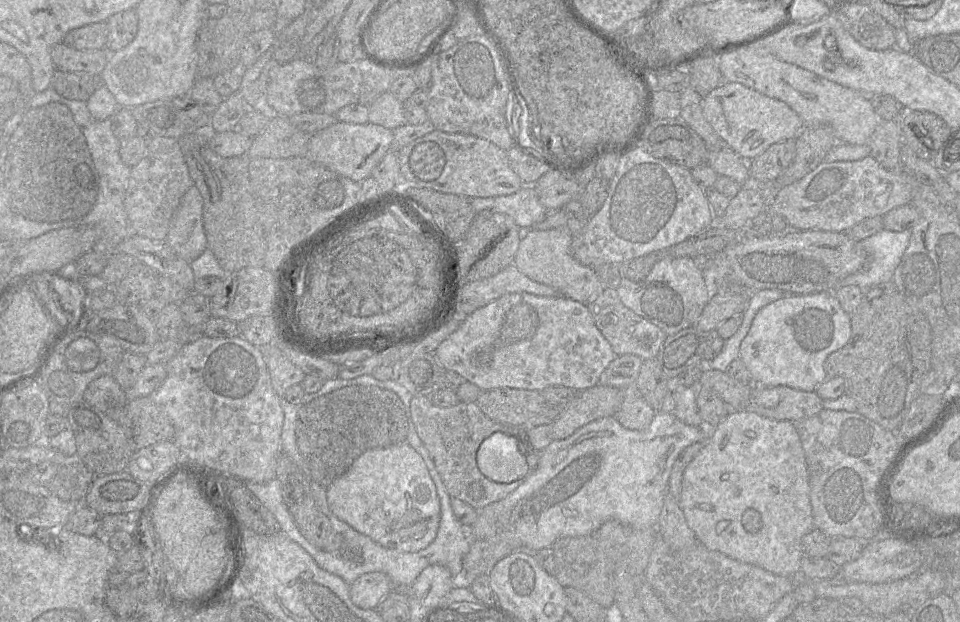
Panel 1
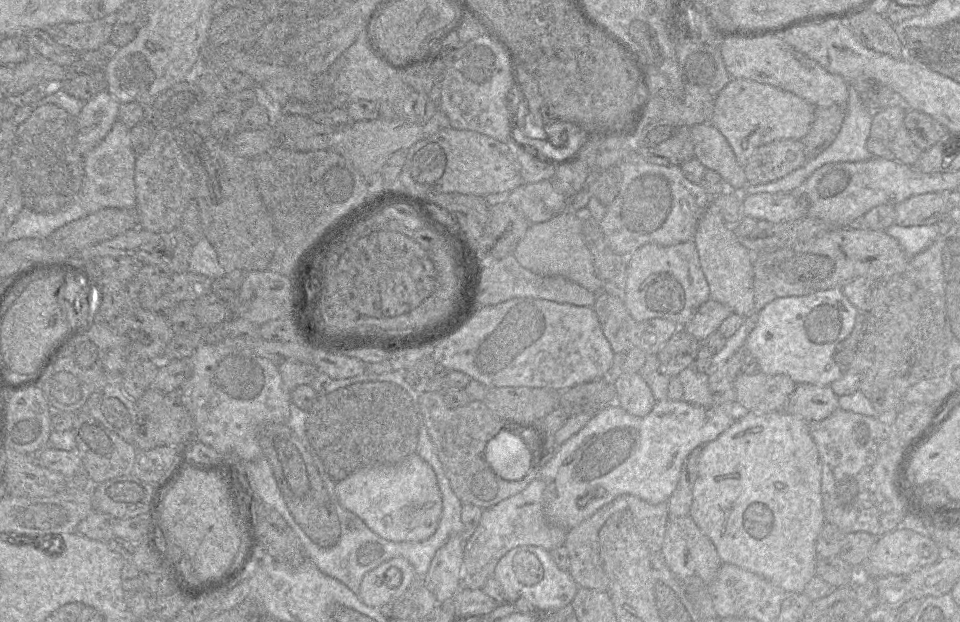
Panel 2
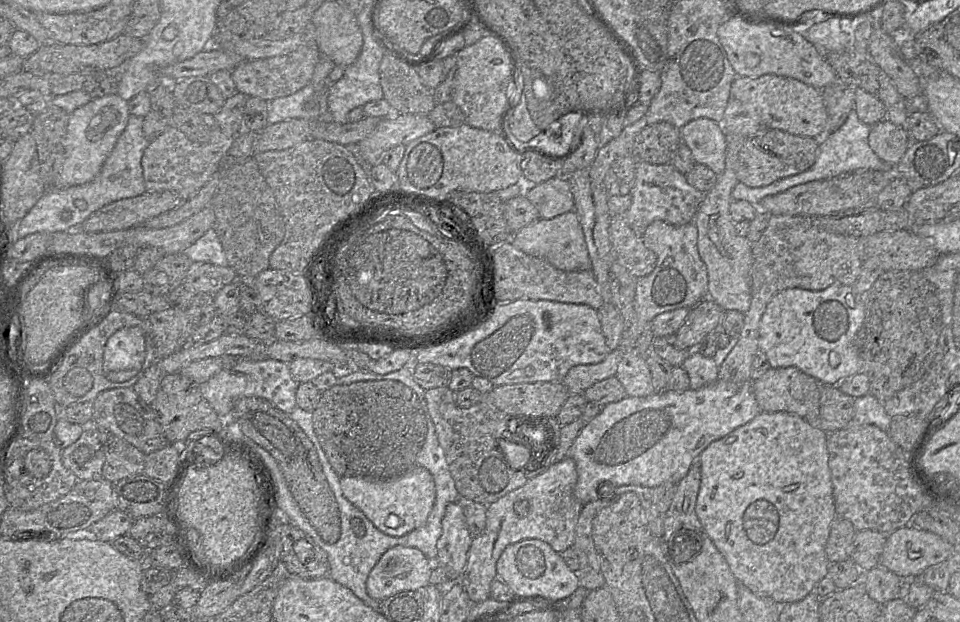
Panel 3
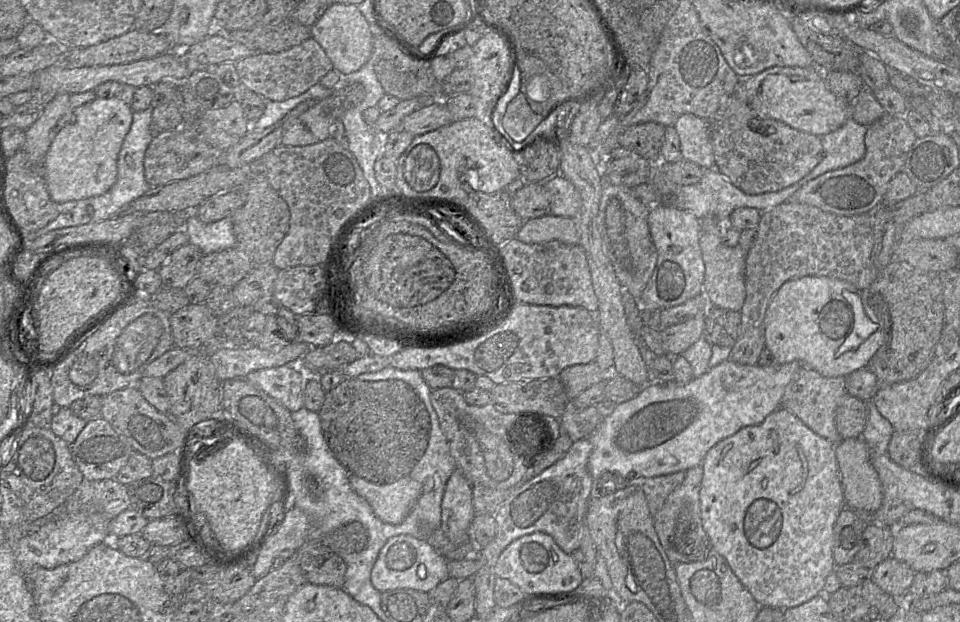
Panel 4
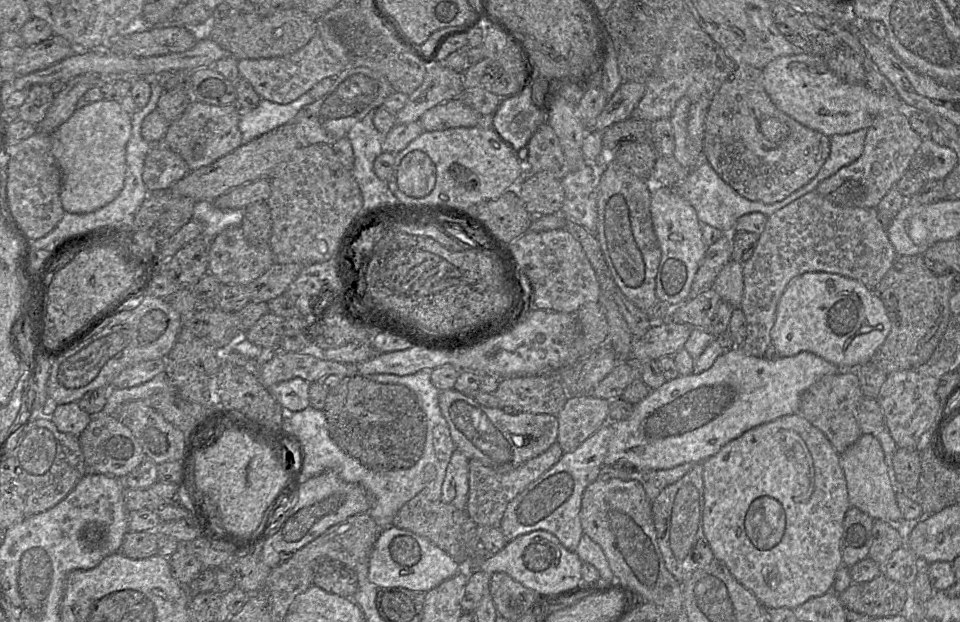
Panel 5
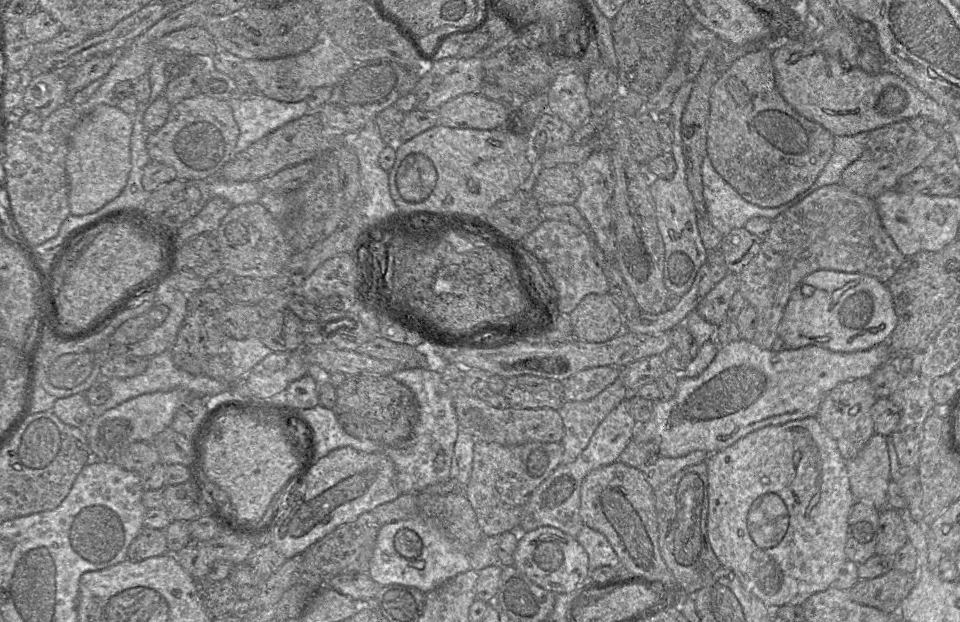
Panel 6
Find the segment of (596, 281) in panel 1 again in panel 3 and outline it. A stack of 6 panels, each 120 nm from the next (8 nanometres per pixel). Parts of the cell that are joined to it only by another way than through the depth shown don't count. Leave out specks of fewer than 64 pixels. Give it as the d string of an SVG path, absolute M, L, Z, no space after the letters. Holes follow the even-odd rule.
M574 210L551 219L537 219L514 233L510 241L524 253L545 259L560 270L582 271L591 269L583 231Z

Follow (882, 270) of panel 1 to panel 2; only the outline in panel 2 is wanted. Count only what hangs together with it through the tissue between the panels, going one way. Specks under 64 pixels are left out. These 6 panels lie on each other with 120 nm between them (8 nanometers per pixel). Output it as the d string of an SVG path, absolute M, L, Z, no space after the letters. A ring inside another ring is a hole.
M889 226L885 232L896 239L909 258L928 248L940 233L940 226Z

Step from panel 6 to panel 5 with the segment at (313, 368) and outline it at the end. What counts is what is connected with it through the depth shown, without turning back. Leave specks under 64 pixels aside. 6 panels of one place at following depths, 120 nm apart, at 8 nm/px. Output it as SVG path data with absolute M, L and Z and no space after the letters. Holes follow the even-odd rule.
M302 378L279 382L268 388L283 410L301 411L309 406L310 383Z

